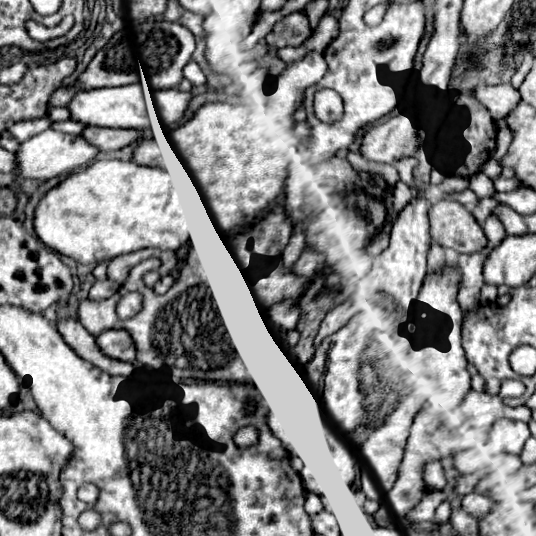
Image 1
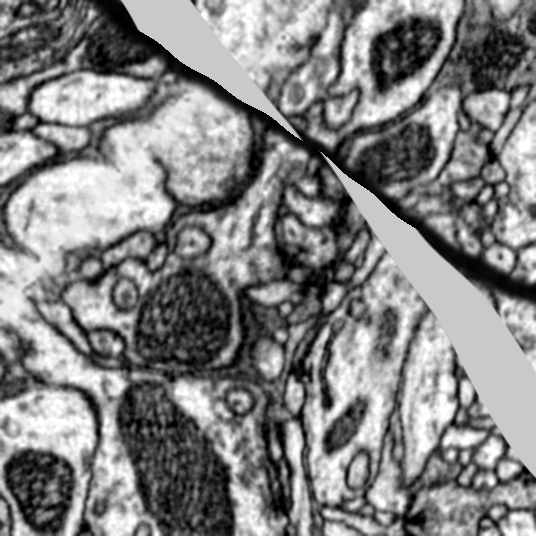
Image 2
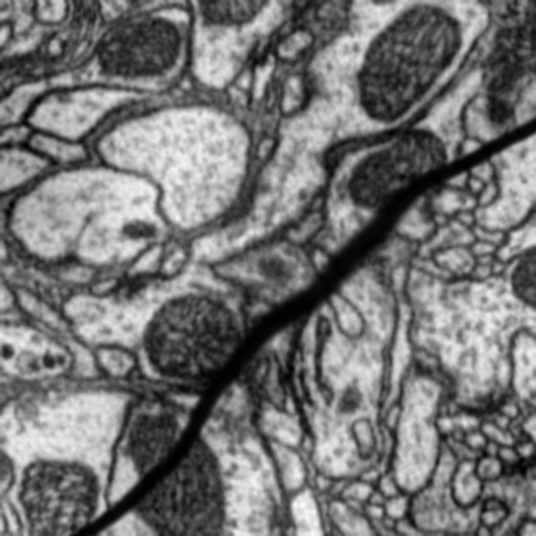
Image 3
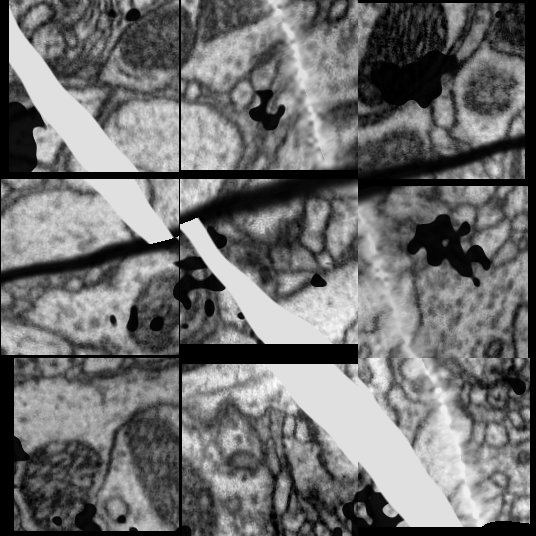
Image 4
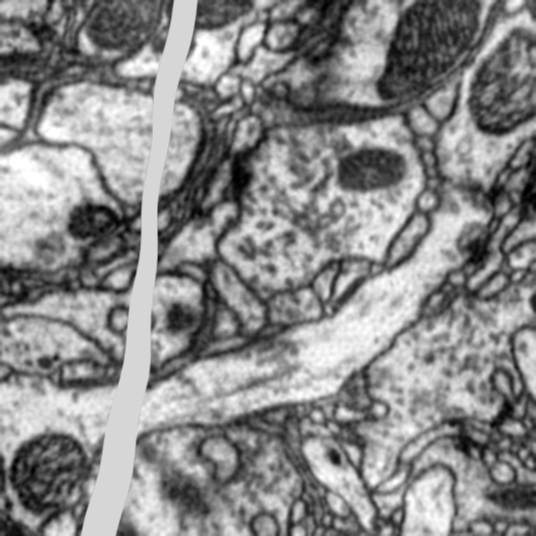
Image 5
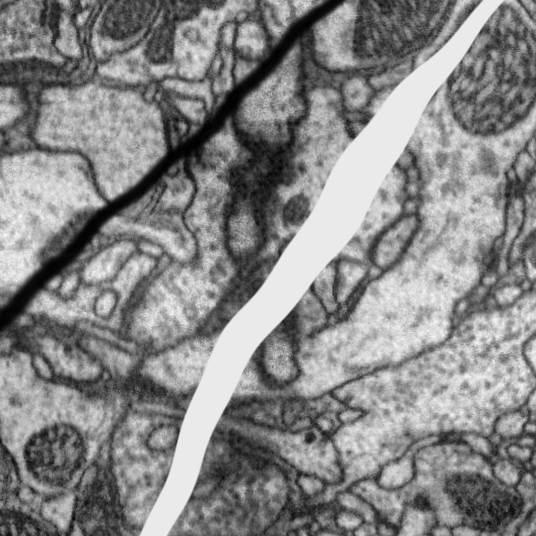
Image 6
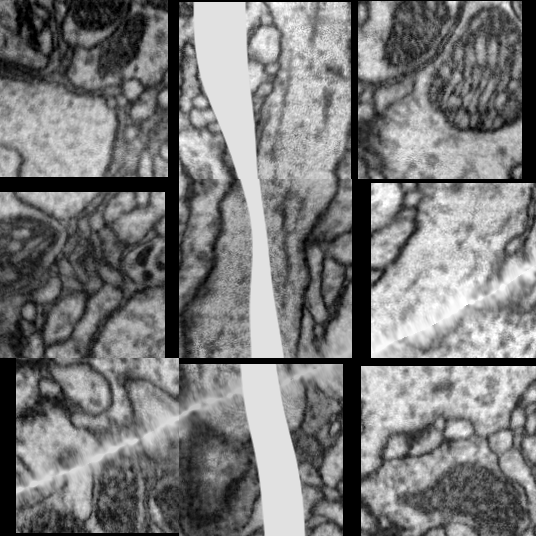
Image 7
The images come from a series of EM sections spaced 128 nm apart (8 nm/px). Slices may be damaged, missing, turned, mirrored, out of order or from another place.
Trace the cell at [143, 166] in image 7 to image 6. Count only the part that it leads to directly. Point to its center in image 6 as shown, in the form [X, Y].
[179, 193]

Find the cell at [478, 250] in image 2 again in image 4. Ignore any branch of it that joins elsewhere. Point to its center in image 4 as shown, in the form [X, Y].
[416, 199]

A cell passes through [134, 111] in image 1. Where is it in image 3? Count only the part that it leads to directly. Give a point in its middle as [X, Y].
[71, 116]

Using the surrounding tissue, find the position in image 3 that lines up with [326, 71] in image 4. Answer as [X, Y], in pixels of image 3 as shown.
[320, 101]

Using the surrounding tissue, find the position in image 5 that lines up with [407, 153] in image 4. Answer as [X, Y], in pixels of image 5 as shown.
[417, 150]

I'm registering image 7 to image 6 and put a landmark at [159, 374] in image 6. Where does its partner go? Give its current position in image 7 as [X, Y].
[165, 392]

